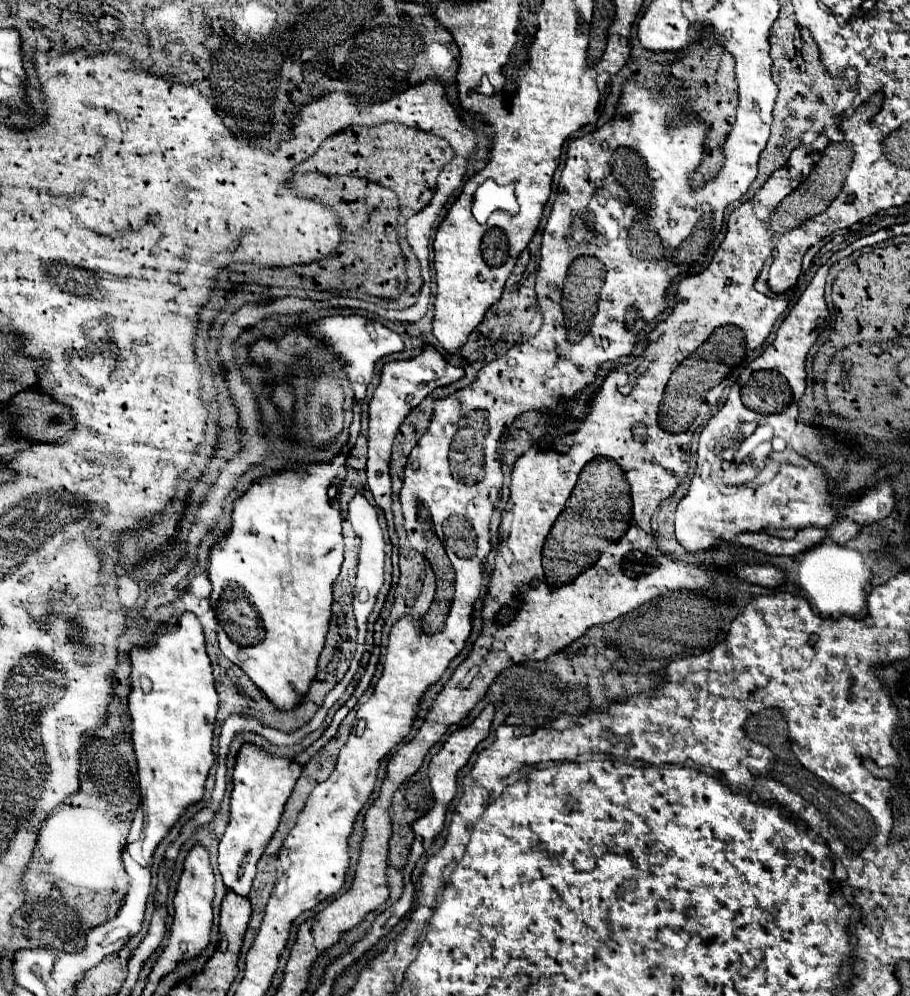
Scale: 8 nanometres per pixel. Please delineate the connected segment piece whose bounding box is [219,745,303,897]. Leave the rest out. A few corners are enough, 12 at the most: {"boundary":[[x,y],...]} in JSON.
{"boundary":[[253,745],[233,769],[219,871],[249,895],[303,767]]}

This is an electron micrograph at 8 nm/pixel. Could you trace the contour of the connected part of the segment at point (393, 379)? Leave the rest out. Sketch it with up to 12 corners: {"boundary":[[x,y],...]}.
{"boundary":[[433,347],[383,367],[369,403],[367,485],[391,513],[389,459],[405,417],[465,375]]}

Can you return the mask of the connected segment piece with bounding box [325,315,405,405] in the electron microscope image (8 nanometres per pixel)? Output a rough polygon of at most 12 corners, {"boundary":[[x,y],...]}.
{"boundary":[[359,315],[325,319],[325,337],[351,361],[357,405],[375,363],[403,339]]}

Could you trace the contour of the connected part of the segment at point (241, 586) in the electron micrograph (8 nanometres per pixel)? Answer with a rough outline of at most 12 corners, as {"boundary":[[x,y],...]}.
{"boundary":[[341,469],[251,485],[211,553],[219,647],[309,693],[343,563]]}

